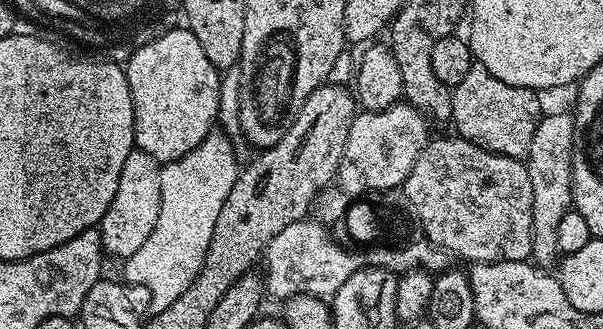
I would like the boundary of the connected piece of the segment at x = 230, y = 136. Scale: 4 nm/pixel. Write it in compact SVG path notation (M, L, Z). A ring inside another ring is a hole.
M232 68L220 77L218 128L212 129L193 152L162 163L161 212L157 212L157 224L153 224L149 240L122 263L122 277L126 281L132 286L149 288L152 311L169 308L201 272L209 240L213 240L213 224L217 224L221 204L225 204L225 196L229 196L239 175L241 162L235 159L235 150L247 142L241 128L241 76L238 68Z

